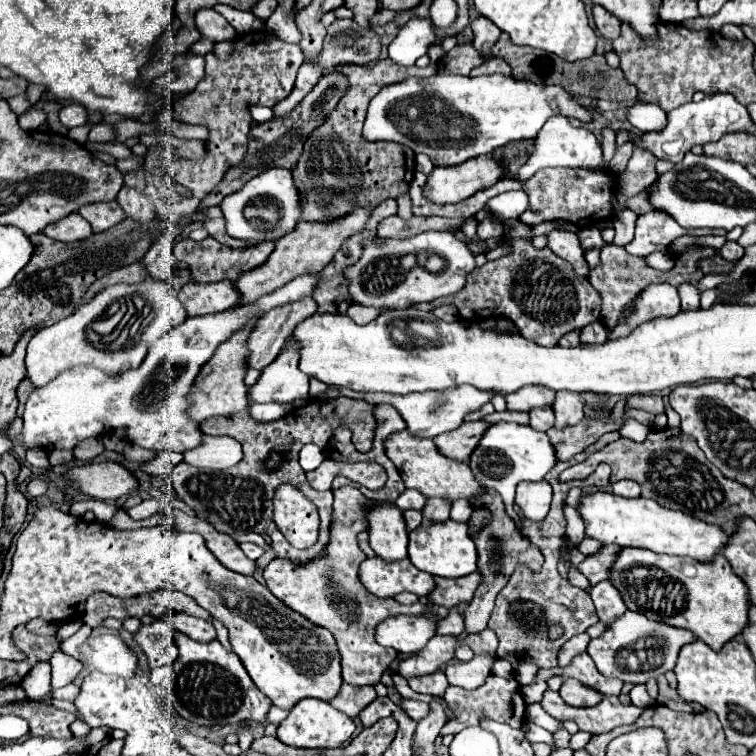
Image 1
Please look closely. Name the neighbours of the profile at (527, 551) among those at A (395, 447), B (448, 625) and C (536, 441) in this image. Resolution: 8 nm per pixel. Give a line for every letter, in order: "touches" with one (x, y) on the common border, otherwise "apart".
A: touches (478, 497)
B: touches (464, 621)
C: touches (497, 493)

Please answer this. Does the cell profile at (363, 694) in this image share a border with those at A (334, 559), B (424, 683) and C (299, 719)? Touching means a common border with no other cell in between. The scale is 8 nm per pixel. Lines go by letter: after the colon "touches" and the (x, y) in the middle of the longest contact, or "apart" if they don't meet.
A: touches (357, 686)
B: apart
C: touches (340, 710)

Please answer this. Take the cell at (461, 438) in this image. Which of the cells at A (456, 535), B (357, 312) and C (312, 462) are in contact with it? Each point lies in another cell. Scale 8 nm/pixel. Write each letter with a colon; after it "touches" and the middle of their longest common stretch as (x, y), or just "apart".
A: apart
B: apart
C: apart

